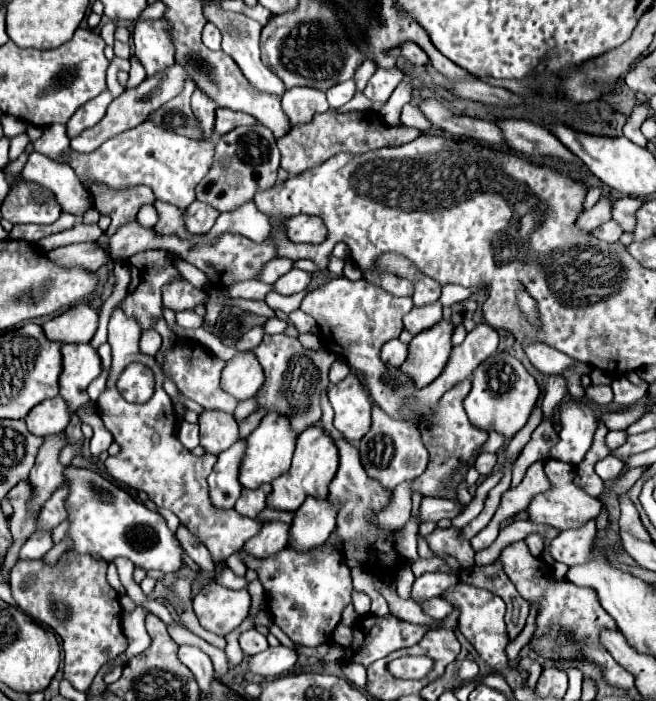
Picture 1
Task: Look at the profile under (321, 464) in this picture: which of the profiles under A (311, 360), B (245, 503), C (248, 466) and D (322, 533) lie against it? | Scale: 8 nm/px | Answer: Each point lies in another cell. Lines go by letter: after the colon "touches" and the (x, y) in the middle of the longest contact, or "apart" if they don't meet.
A: touches (308, 426)
B: touches (268, 494)
C: touches (291, 460)
D: touches (307, 498)

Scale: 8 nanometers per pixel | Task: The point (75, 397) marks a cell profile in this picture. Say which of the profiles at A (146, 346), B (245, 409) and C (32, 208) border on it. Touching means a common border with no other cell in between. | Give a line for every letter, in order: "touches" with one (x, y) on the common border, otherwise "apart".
A: apart
B: apart
C: apart

